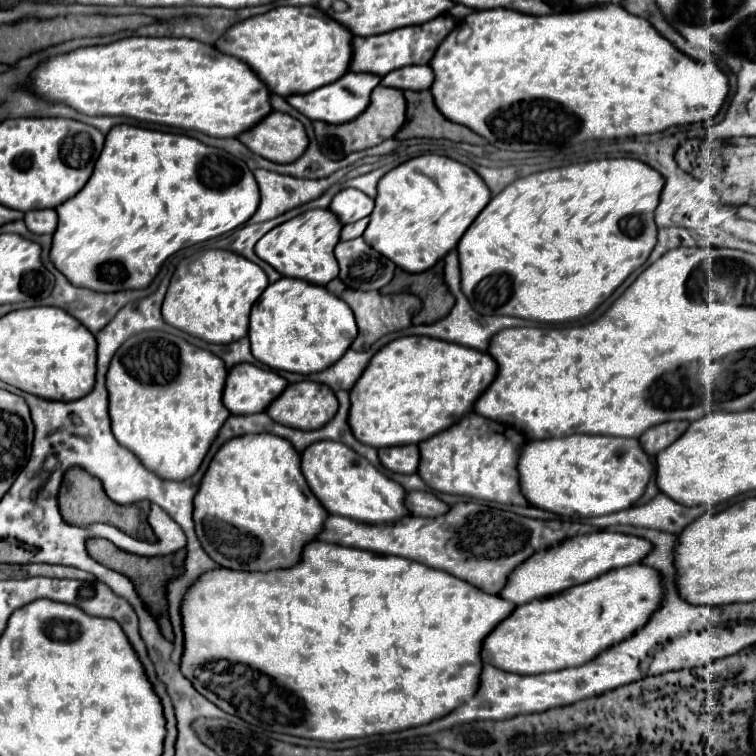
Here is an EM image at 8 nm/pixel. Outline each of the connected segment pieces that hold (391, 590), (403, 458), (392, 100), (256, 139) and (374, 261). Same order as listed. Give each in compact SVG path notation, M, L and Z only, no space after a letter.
M316 540L304 548L300 564L288 570L270 570L268 574L248 574L248 572L218 568L204 574L184 596L182 624L184 624L186 644L184 644L184 658L180 668L182 674L194 684L194 688L212 704L216 704L228 714L236 714L238 718L272 732L324 740L324 742L340 742L348 738L366 738L376 734L402 732L448 716L478 690L480 674L482 674L482 658L480 658L482 642L496 628L498 622L510 616L512 610L514 604L504 600L502 596L484 594L484 590L476 590L476 586L448 572L434 570L420 562L406 560L400 556L378 556L374 552Z
M394 446L394 448L380 448L378 458L382 466L390 472L398 474L414 474L420 462L418 446Z
M376 86L372 90L372 96L370 96L370 106L358 118L354 118L352 122L338 124L338 126L326 124L326 122L312 122L312 128L314 128L320 152L324 156L328 156L330 160L342 160L344 156L348 156L352 152L378 146L384 140L392 138L398 132L398 128L402 126L404 116L406 116L406 100L404 100L402 92L396 90L396 88Z
M270 112L256 126L236 138L250 152L278 164L294 162L308 146L304 126L284 112Z
M364 238L338 242L336 260L340 264L340 280L356 290L380 290L394 278L396 264L378 254Z

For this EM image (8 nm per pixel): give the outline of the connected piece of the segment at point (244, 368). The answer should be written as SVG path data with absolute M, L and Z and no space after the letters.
M238 364L228 372L224 386L224 406L228 406L232 414L260 414L266 412L266 408L284 392L286 386L288 382L276 372L262 370L254 364Z

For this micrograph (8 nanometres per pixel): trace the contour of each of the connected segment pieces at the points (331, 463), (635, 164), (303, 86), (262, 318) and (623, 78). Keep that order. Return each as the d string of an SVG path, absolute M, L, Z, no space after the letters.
M324 440L308 446L302 452L302 474L330 514L346 516L364 524L392 524L410 516L404 506L406 490L342 442Z
M604 158L604 160L592 160L592 162L580 162L570 164L564 168L552 168L544 172L530 174L526 178L518 178L512 182L512 186L506 186L500 194L496 194L486 208L478 214L478 218L470 224L470 228L464 232L462 240L458 242L458 256L460 256L460 270L462 270L462 290L466 298L470 300L472 308L480 314L492 316L518 316L534 322L572 322L578 318L584 318L592 314L606 298L612 296L612 292L634 272L638 270L650 256L650 252L656 246L656 224L654 224L654 210L660 202L660 192L664 186L662 174L656 174L648 164L634 160L634 158Z
M278 6L230 26L216 42L216 48L222 54L246 62L274 94L290 96L312 92L348 72L352 56L350 40L352 34L346 28L324 12L320 14L314 6Z
M280 278L270 284L254 304L248 338L254 358L264 366L312 374L326 370L346 354L356 338L356 322L350 306L324 286L314 286L296 278Z
M600 4L578 12L564 12L564 14L548 14L548 16L532 16L518 10L508 8L492 8L482 12L472 12L466 16L456 28L444 38L440 48L436 48L436 54L430 60L430 68L434 72L434 82L430 86L436 108L450 120L462 126L468 126L472 132L486 138L492 146L500 150L548 150L568 144L578 144L590 138L626 138L626 136L640 136L640 134L654 134L662 132L670 126L678 124L690 124L690 122L702 122L710 120L718 114L720 106L726 100L728 94L728 78L720 68L710 64L698 64L680 50L676 50L666 38L662 38L648 20L634 16L626 12L622 6L616 4Z

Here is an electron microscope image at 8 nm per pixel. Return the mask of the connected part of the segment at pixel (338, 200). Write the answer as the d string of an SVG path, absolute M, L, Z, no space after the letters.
M356 188L340 190L330 204L330 210L338 216L342 224L350 224L364 216L370 216L372 208L374 208L374 200Z

